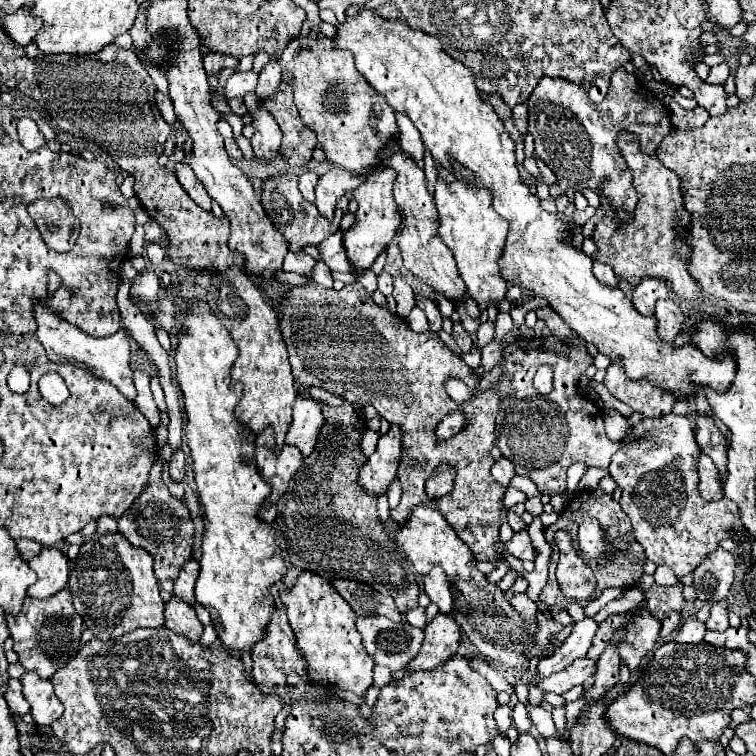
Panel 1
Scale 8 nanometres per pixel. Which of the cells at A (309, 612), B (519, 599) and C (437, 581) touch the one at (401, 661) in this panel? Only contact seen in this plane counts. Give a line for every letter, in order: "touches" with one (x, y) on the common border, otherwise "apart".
A: touches (362, 641)
B: apart
C: apart

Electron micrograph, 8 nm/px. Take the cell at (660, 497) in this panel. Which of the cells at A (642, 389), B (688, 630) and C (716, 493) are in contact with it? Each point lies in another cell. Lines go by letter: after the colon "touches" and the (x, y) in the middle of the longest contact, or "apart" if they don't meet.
A: touches (660, 416)
B: apart
C: touches (698, 486)

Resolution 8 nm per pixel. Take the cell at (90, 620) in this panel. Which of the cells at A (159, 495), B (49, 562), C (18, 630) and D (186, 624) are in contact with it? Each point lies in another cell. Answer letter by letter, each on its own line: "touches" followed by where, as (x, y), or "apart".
A: touches (143, 550)
B: touches (68, 573)
C: touches (74, 608)
D: touches (164, 614)

